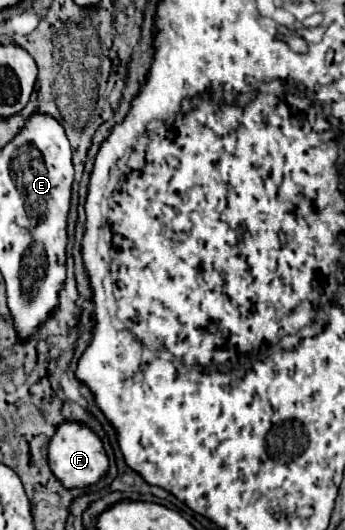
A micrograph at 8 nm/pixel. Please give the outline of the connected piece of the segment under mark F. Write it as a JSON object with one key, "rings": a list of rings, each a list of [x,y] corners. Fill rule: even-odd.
{"rings":[[[63,422],[59,424],[49,444],[49,466],[65,488],[83,488],[95,484],[107,472],[109,460],[103,450],[101,438],[93,434],[91,428],[77,422]]]}

